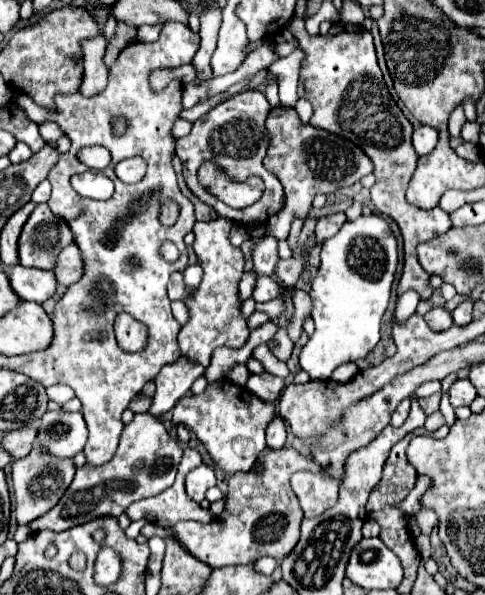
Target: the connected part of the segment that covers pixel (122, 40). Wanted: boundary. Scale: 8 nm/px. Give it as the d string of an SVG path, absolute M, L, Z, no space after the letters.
M118 24L116 36L114 36L114 40L110 42L110 48L108 48L106 56L104 56L106 66L110 68L110 66L114 64L114 60L116 60L116 54L118 54L122 48L126 48L130 42L134 42L134 40L136 40L136 28L128 28L126 24Z

